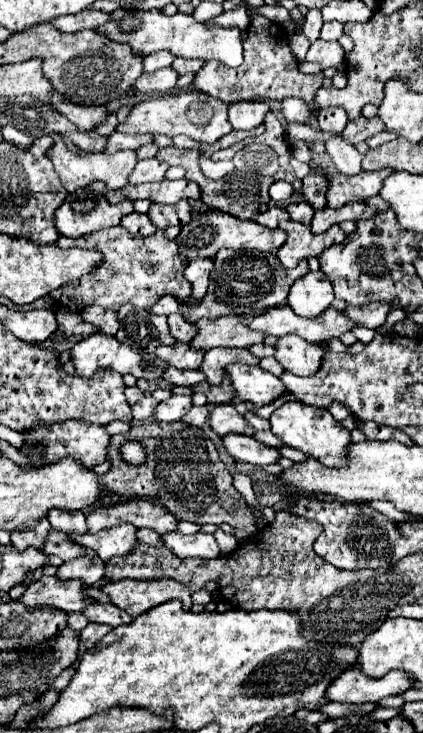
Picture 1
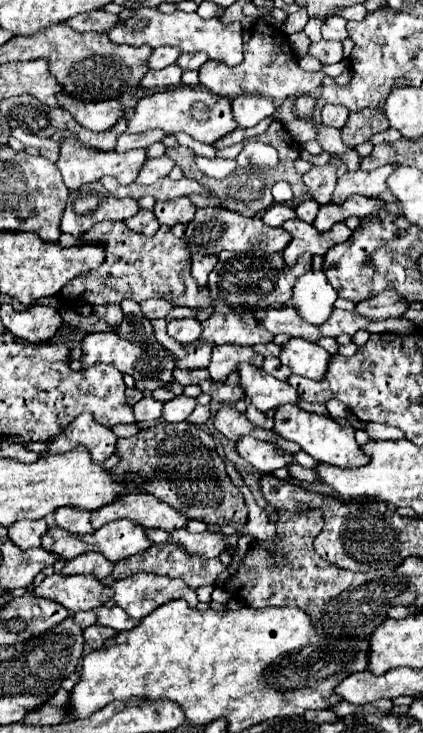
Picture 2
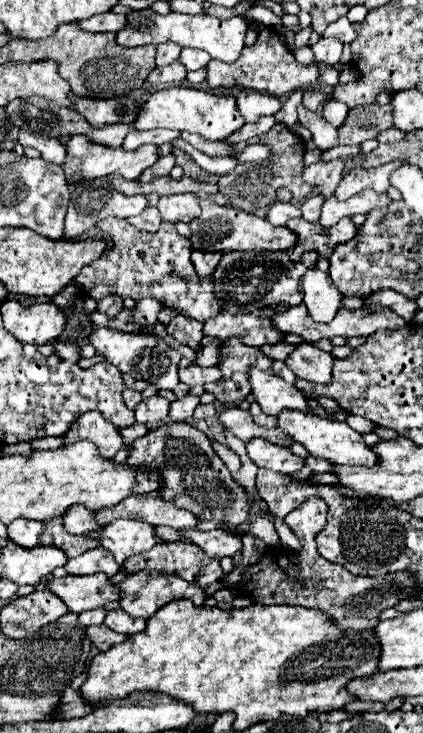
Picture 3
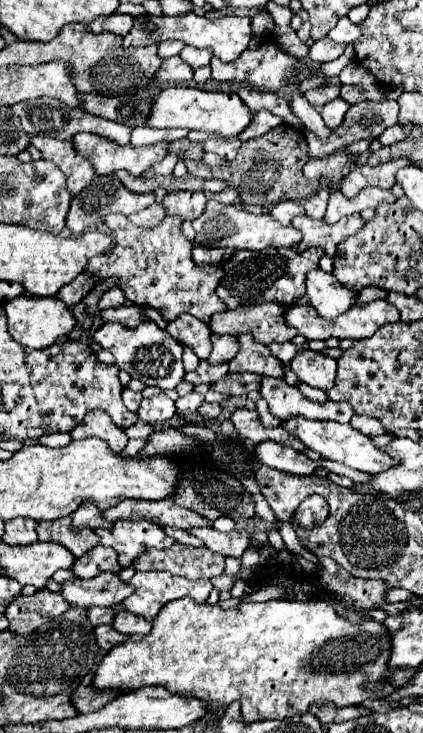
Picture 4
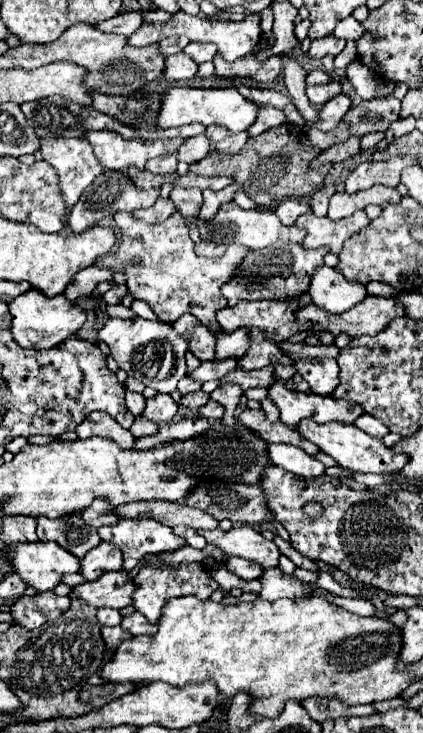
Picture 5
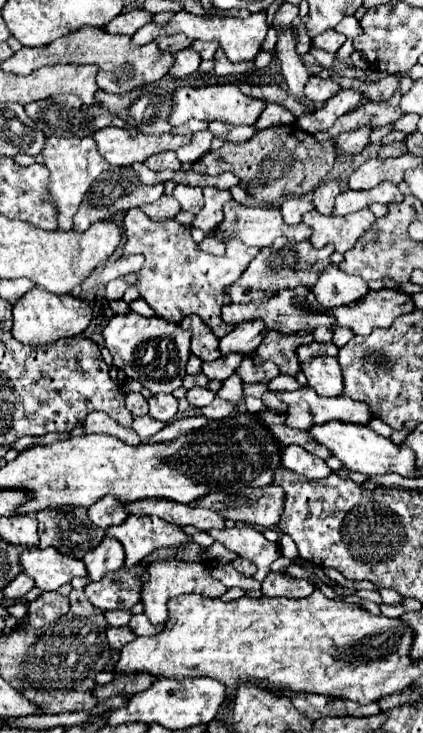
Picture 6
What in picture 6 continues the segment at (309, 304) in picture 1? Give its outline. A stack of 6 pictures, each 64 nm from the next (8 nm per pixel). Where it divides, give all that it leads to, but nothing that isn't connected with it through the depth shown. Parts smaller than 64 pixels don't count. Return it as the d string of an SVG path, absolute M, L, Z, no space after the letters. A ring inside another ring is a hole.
M330 266L320 274L320 280L312 288L312 292L316 294L320 304L324 304L324 308L336 308L354 304L364 298L368 294L368 284L360 276L350 276L340 268Z

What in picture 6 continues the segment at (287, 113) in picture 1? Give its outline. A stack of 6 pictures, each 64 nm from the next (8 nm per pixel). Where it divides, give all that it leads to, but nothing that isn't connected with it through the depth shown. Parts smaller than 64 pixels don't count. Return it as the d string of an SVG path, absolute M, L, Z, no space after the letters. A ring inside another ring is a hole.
M310 76L306 88L304 88L304 94L310 102L314 104L324 104L326 100L330 100L336 92L340 90L340 84L336 84L334 80L320 80L316 76Z

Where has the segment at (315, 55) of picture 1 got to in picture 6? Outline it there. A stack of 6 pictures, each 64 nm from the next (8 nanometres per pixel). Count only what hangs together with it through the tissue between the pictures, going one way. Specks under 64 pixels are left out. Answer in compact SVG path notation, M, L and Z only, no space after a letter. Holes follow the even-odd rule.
M326 30L326 32L318 34L312 42L314 42L316 48L322 48L322 50L326 50L326 52L330 52L330 54L336 54L338 48L344 44L344 40L346 40L346 38L344 38L342 34L338 34L336 30Z

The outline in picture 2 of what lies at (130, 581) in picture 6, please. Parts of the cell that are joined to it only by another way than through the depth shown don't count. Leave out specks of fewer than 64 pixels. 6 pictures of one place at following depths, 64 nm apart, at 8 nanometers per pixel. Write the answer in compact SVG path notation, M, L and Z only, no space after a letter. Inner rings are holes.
M52 574L44 578L44 582L34 590L34 594L56 600L72 614L76 614L82 610L94 610L98 606L104 606L114 596L114 590L104 586L96 576Z

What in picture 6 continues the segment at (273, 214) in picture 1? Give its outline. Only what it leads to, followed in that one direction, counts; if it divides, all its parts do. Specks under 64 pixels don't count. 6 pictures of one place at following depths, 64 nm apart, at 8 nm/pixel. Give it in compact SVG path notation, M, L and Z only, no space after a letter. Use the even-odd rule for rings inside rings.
M296 196L286 198L280 206L280 212L282 212L286 224L298 224L302 220L302 214L308 210L314 210L314 202L312 200L300 200Z

